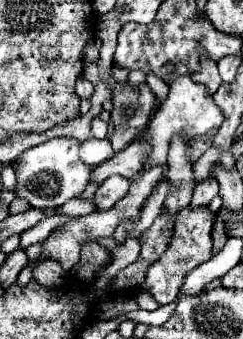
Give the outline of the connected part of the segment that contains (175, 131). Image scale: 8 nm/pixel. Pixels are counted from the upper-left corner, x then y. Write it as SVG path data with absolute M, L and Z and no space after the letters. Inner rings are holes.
M169 67L169 95L161 103L161 107L153 113L149 127L143 131L141 139L149 141L151 153L145 161L145 169L161 165L167 169L167 151L169 151L169 141L173 135L185 135L189 141L195 139L195 135L205 135L209 129L217 129L223 123L223 111L213 103L213 99L207 95L207 89L199 83L191 81L191 75L175 75L173 67Z

